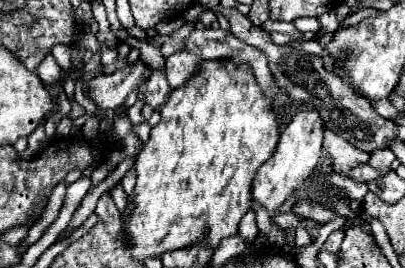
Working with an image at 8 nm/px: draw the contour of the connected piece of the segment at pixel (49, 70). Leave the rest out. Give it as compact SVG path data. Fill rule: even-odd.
M51 55L45 63L41 63L41 67L37 69L37 75L49 87L59 87L61 85L61 77L63 77L63 69L55 63L55 57Z

